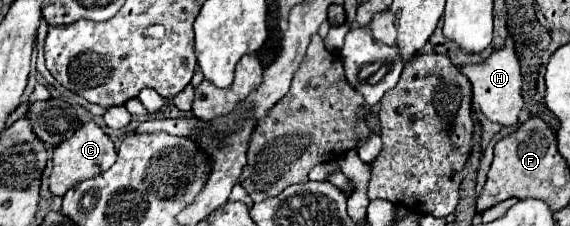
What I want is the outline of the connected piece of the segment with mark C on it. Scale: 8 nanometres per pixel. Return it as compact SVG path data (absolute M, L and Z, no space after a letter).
M87 122L75 132L73 138L61 142L53 150L53 172L49 176L49 190L53 192L53 196L65 196L65 192L77 186L77 182L85 178L93 178L99 172L111 168L115 158L117 158L117 152L111 138L103 132L103 128L97 122Z

